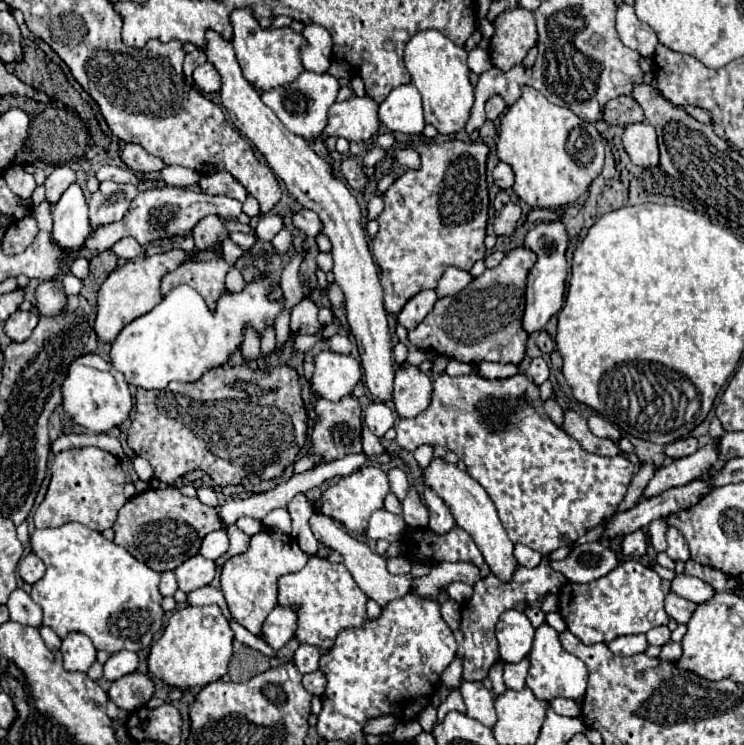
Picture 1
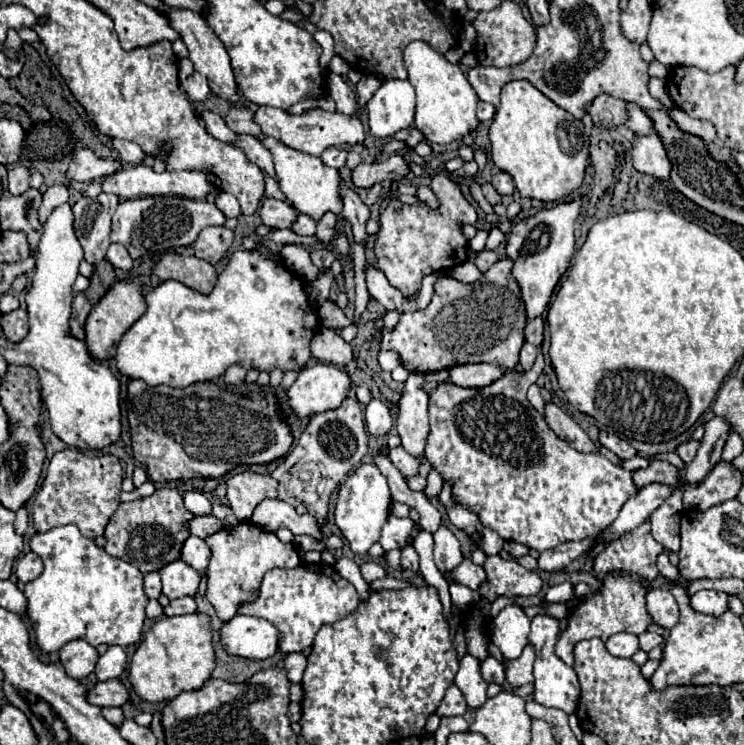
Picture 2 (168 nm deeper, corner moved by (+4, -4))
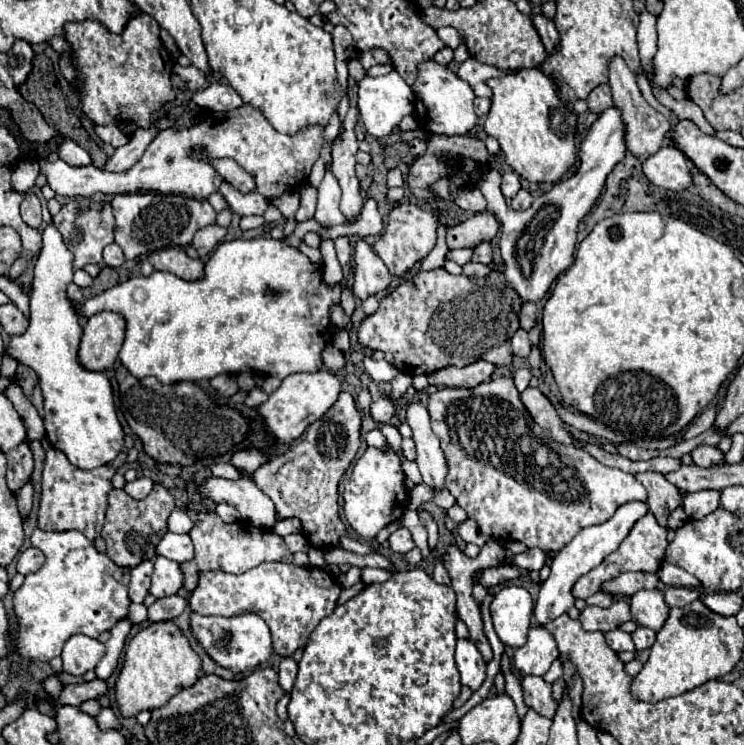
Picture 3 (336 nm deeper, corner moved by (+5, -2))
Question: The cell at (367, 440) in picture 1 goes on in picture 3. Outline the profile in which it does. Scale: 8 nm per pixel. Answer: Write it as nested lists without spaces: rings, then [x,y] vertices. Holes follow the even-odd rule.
[[[448,518],[448,520],[446,520],[446,526],[448,526],[450,530],[456,530],[456,534],[458,534],[464,542],[472,542],[472,544],[476,544],[476,546],[482,546],[482,544],[488,540],[488,536],[478,530],[478,524],[476,524],[474,520],[466,520],[466,522],[462,522],[462,524],[454,524],[454,522]]]

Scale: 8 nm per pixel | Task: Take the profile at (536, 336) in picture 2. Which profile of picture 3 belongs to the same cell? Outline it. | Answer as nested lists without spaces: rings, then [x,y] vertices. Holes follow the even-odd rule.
[[[524,302],[522,304],[522,310],[520,310],[520,326],[524,330],[530,330],[534,324],[536,324],[536,304],[534,302]]]

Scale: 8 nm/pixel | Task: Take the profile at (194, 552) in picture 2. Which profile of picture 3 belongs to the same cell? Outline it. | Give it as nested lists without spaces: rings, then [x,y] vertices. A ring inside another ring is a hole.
[[[166,532],[162,536],[162,542],[158,542],[158,546],[156,546],[156,554],[164,556],[168,560],[174,560],[174,562],[186,562],[186,560],[192,560],[194,546],[192,546],[192,540],[188,534]]]

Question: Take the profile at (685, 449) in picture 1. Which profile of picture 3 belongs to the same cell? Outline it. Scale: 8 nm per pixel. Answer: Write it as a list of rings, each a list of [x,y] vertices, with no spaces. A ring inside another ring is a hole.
[[[698,446],[692,450],[692,460],[696,466],[700,468],[710,468],[710,466],[722,466],[726,464],[726,458],[722,454],[722,450],[714,448],[714,446]]]

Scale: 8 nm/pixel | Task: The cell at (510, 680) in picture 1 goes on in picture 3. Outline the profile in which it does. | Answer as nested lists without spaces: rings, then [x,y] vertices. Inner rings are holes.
[[[532,626],[528,630],[528,642],[514,654],[514,668],[520,670],[522,676],[544,676],[558,656],[554,636],[544,626]]]

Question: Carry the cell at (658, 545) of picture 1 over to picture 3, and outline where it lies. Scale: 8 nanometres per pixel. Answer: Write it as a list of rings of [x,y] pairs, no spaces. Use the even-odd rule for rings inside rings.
[[[662,564],[658,570],[658,578],[662,580],[662,584],[666,586],[684,586],[684,588],[702,588],[702,584],[698,582],[698,578],[694,578],[692,574],[688,574],[686,570],[674,566],[674,564]]]

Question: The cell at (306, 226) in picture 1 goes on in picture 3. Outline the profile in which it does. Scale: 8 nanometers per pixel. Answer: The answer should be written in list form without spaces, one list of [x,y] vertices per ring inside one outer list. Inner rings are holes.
[[[222,182],[220,186],[220,194],[224,196],[226,204],[230,206],[232,212],[240,214],[240,216],[248,216],[248,214],[264,214],[264,210],[268,208],[268,200],[264,196],[260,196],[258,192],[240,192],[236,190],[232,184]]]

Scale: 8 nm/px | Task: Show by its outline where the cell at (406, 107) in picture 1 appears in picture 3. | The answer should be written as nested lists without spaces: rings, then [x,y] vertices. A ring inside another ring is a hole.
[[[396,70],[378,78],[366,76],[358,82],[358,110],[368,134],[372,134],[374,138],[384,138],[400,124],[406,114],[414,110],[414,92]]]

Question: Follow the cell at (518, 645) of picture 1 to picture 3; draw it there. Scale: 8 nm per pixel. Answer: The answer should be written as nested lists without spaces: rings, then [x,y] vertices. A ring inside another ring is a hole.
[[[504,586],[490,602],[494,630],[504,646],[520,648],[526,644],[534,600],[524,586]]]

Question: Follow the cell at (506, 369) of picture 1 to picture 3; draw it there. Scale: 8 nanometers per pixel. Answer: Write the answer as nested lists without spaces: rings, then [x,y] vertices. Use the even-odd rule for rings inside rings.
[[[478,360],[470,366],[464,366],[464,368],[454,368],[454,366],[448,366],[448,368],[442,368],[434,374],[428,376],[428,382],[434,384],[434,386],[454,386],[454,388],[474,388],[482,382],[488,382],[494,374],[496,366],[486,362],[486,360]]]

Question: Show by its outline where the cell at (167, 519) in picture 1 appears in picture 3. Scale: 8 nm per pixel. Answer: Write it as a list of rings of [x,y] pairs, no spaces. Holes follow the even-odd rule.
[[[156,484],[144,500],[134,500],[124,490],[110,490],[106,522],[100,534],[108,546],[106,556],[118,566],[126,566],[126,568],[134,568],[142,560],[154,560],[156,544],[160,542],[162,534],[168,530],[166,520],[172,510],[174,510],[174,496],[160,484]]]

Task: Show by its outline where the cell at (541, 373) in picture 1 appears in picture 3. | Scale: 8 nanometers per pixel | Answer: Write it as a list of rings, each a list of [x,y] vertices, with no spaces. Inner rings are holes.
[[[518,328],[516,334],[512,336],[512,352],[516,356],[522,356],[522,358],[526,358],[530,354],[530,340],[528,340],[528,332],[526,330]]]

